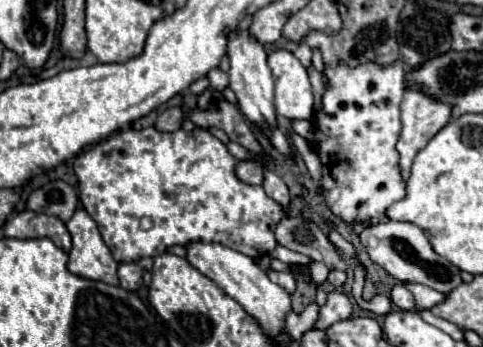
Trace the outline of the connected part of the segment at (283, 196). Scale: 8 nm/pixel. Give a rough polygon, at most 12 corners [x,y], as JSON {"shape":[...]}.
{"shape":[[263,166],[263,190],[287,208],[291,197],[283,178]]}

